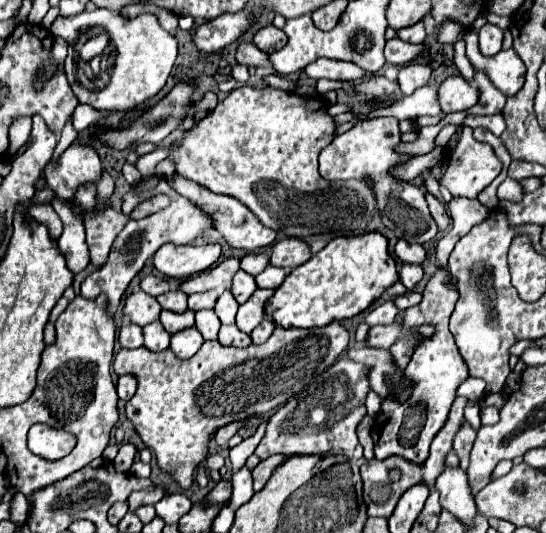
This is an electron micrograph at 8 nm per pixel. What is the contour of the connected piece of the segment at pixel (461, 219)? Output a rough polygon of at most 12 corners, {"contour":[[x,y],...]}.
{"contour":[[449,200],[451,230],[437,242],[437,264],[447,266],[455,244],[489,216],[479,200]]}

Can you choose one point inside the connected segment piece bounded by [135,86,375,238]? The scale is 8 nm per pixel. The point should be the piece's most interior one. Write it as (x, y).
(260, 146)

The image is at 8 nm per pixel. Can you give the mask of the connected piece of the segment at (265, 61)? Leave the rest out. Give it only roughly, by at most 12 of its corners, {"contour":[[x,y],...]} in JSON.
{"contour":[[239,44],[237,62],[271,68],[267,52],[255,44]]}

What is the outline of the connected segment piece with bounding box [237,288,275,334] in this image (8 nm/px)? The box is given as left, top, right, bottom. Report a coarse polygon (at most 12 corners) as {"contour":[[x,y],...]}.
{"contour":[[275,290],[251,294],[239,306],[237,326],[251,334],[265,316],[263,306]]}

